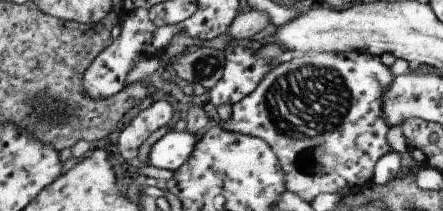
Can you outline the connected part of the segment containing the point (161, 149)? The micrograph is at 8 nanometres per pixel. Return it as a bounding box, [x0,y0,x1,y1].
[149,131,196,170]

